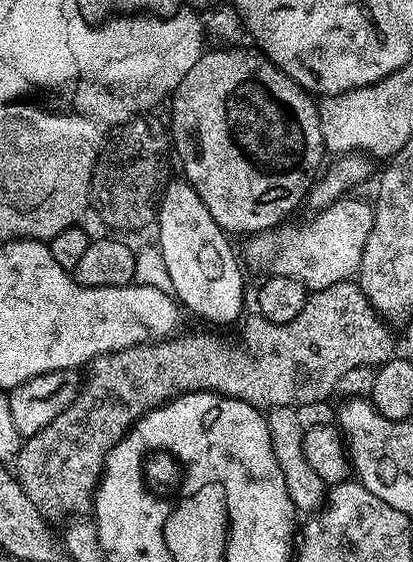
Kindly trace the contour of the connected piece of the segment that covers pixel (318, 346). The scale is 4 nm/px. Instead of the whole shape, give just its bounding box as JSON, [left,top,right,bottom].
[16,279,396,521]

